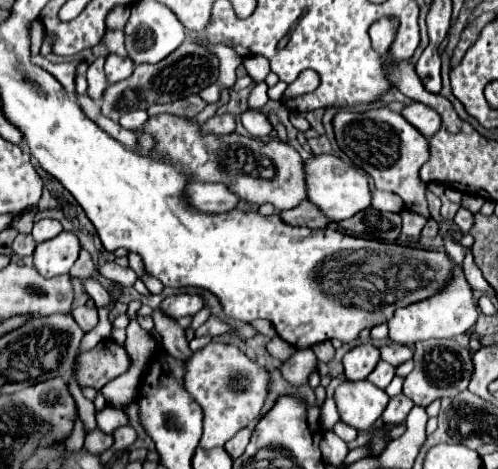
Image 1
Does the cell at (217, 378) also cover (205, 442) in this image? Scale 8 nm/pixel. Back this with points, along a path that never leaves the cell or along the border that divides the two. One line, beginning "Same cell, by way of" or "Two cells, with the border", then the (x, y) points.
Same cell, by way of (219, 421)

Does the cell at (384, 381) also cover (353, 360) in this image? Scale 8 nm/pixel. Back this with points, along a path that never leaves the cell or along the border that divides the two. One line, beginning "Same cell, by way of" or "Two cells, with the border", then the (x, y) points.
Two cells, with the border (367, 379), (368, 375), (372, 371), (374, 371), (376, 365), (378, 365), (378, 363), (381, 360)

